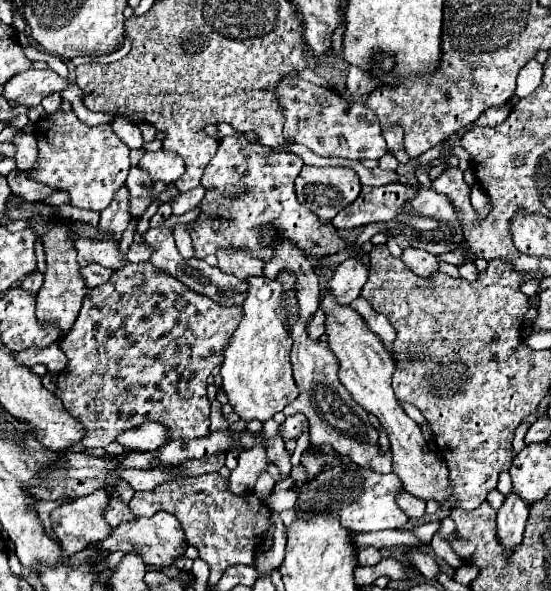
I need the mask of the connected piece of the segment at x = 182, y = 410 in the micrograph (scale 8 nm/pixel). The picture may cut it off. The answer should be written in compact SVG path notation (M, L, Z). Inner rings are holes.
M127 262L124 269L118 269L116 275L112 275L112 279L104 285L98 285L94 289L88 291L88 295L84 297L82 309L78 313L76 323L72 325L72 329L64 335L64 339L58 343L58 347L64 351L68 363L66 367L58 373L56 379L56 395L62 399L66 411L76 417L80 423L84 423L86 431L88 431L88 447L106 447L108 443L112 443L116 439L116 435L120 435L122 431L140 427L146 421L158 421L164 427L168 427L168 439L174 441L178 437L184 439L196 439L196 437L206 437L210 431L210 401L206 397L206 379L212 373L212 369L216 365L222 365L224 361L224 349L232 337L232 333L236 331L238 323L242 319L242 307L234 305L234 307L222 307L218 303L214 303L212 299L188 289L184 283L180 283L178 279L174 279L172 275L168 275L166 271L154 267L152 263L145 262L142 264L135 264Z

